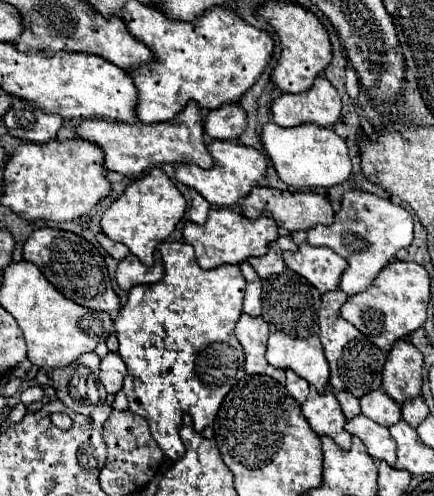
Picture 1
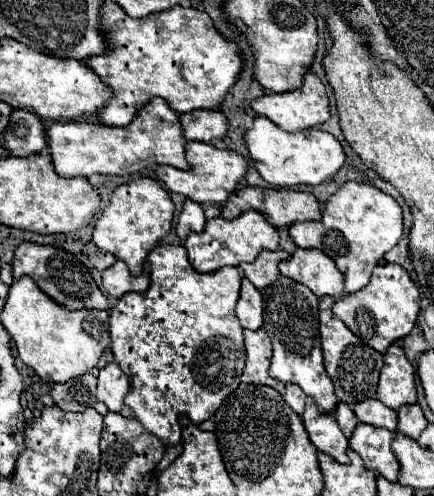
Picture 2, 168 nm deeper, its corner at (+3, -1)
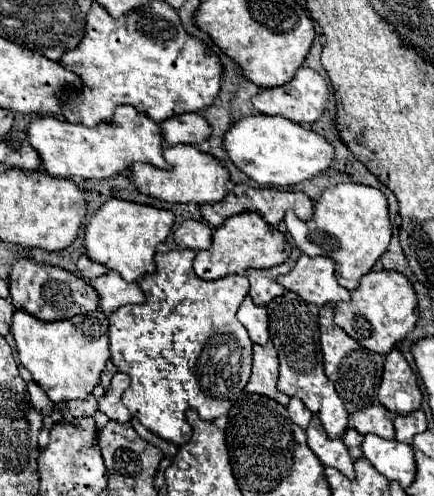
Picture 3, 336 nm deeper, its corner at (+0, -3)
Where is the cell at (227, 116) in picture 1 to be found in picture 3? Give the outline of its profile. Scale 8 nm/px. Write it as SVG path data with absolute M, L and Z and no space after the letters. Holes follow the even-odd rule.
M184 113L180 117L172 117L160 123L160 129L164 133L166 145L178 145L178 143L196 143L210 137L210 125L206 119L198 113Z

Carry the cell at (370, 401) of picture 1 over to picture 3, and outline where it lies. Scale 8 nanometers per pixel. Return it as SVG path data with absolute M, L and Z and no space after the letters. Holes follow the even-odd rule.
M376 405L376 407L368 407L362 411L356 411L352 415L352 427L360 433L360 435L380 435L382 439L394 439L394 423L392 423L392 415L386 407Z

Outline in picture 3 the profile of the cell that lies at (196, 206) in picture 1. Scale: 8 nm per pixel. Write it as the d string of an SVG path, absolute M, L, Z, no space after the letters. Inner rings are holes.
M188 219L174 231L174 241L180 249L208 249L212 243L212 229L204 221Z

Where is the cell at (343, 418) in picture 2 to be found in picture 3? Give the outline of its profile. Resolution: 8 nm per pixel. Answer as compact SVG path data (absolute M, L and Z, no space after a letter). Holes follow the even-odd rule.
M350 427L350 429L344 433L342 441L344 441L344 445L348 447L348 451L350 451L350 457L352 457L352 459L360 459L360 457L362 457L362 449L360 449L360 445L362 445L364 437L362 437L360 433L356 433L356 429L352 429L352 427Z

